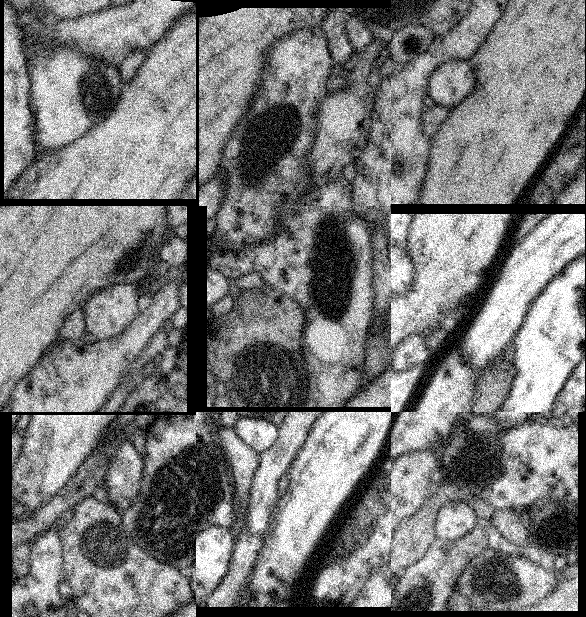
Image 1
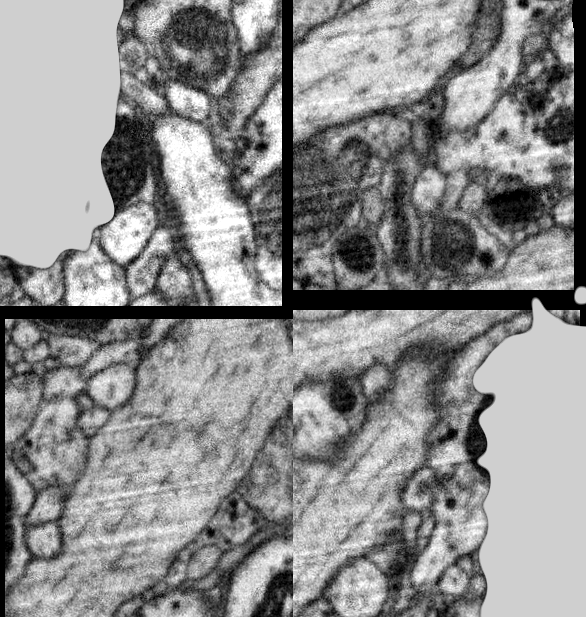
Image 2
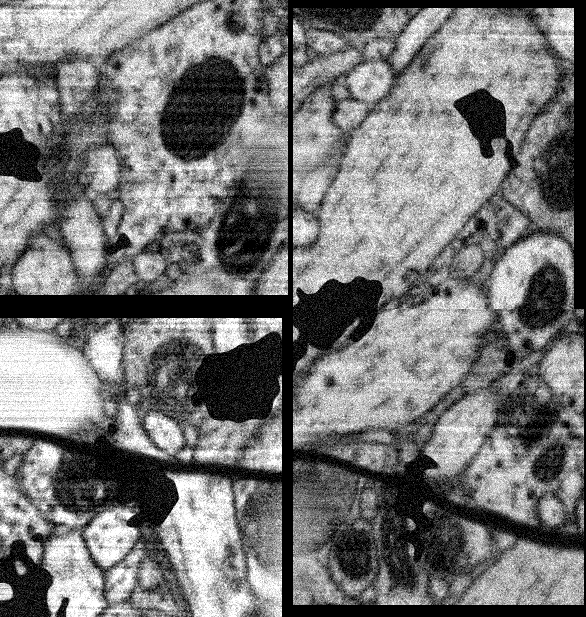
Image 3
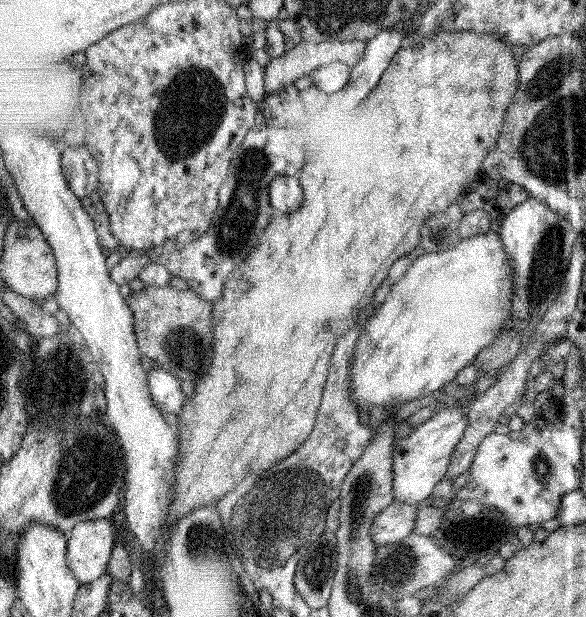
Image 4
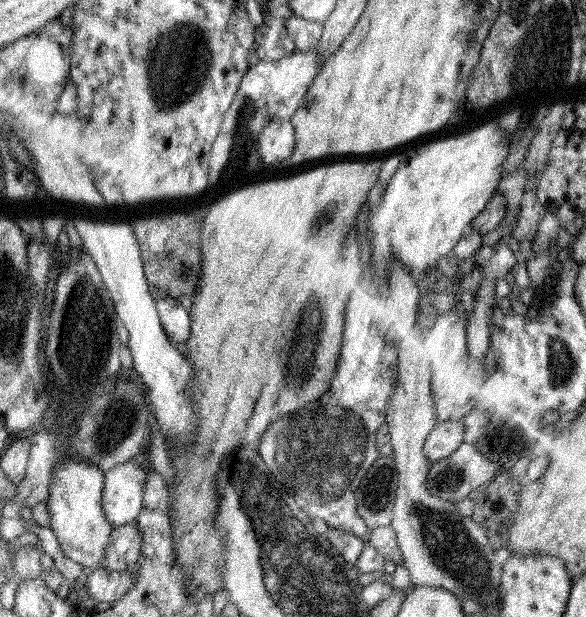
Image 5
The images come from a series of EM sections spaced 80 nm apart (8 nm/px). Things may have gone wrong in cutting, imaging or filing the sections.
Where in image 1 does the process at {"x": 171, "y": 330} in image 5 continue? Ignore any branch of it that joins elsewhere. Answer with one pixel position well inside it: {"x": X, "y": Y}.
{"x": 260, "y": 434}

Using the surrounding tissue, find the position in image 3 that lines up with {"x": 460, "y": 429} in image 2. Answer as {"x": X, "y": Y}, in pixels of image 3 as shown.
{"x": 155, "y": 110}

